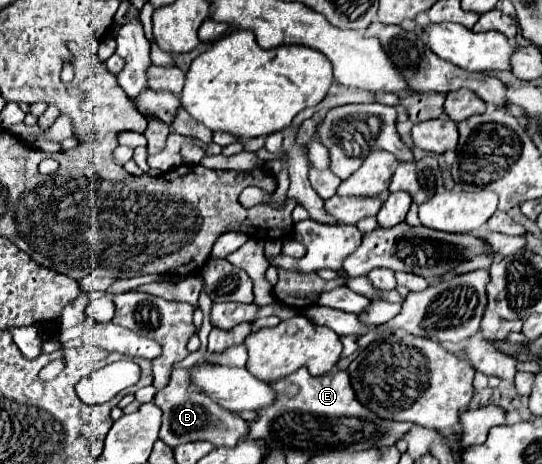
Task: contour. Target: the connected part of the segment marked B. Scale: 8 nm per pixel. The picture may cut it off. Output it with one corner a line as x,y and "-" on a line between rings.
174,368
168,386
158,390
154,396
153,401
156,402
156,406
160,406
160,410
164,412
160,440
164,440
172,448
186,444
186,442
196,442
196,440
212,442
216,448
234,448
242,438
248,436
250,422
214,404
204,392
192,392
190,372
192,368

